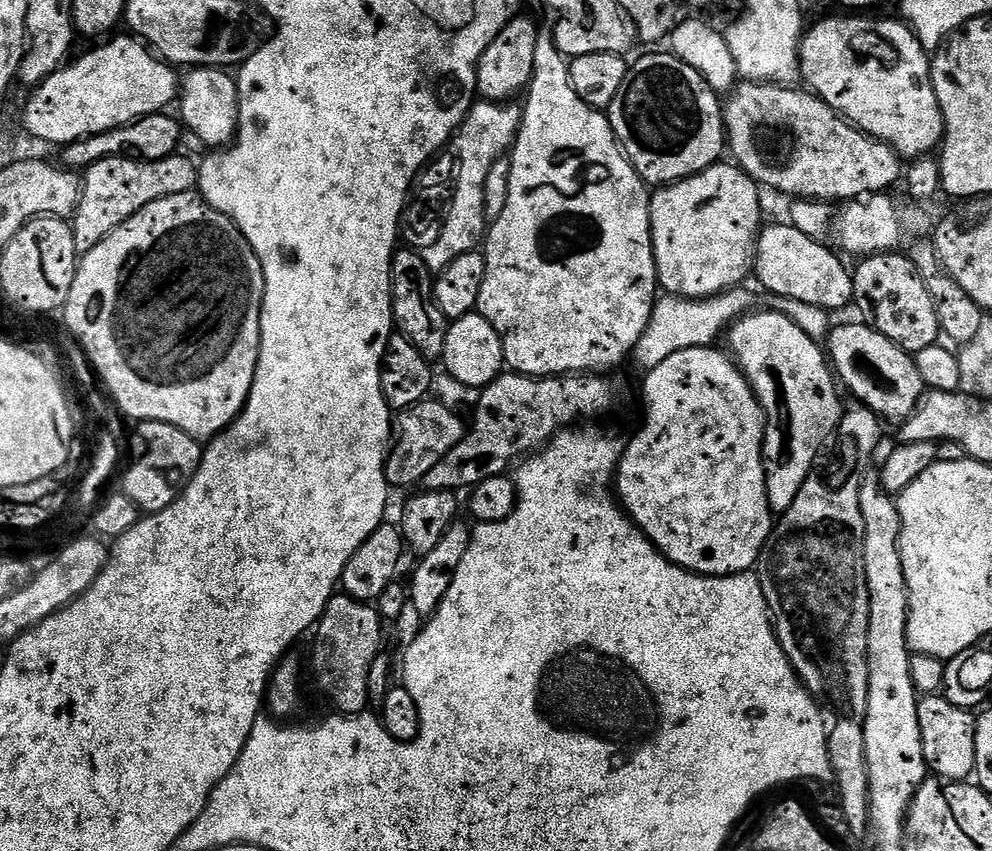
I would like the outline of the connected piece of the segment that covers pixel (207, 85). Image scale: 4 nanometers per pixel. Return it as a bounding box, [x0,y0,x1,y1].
[178,66,238,150]

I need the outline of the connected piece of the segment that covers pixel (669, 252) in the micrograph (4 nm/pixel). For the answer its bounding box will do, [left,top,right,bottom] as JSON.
[650,162,760,300]

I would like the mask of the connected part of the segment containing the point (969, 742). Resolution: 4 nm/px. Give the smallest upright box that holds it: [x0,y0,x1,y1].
[918,694,976,782]

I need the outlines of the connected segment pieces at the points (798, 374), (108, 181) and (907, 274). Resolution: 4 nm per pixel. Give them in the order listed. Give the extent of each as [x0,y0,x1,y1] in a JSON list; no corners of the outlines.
[[726,310,842,514],[70,154,197,253],[852,254,941,354]]

